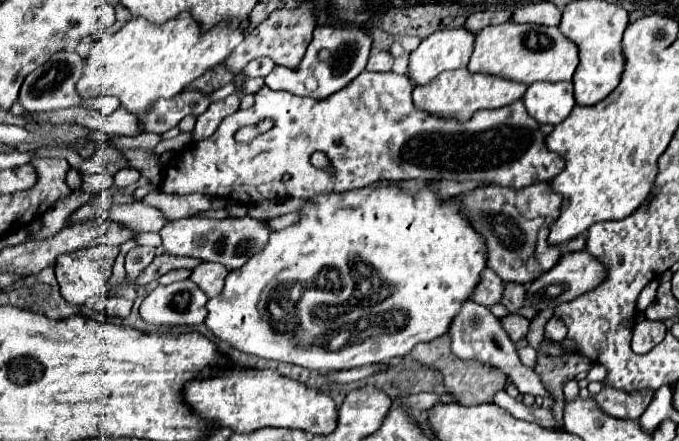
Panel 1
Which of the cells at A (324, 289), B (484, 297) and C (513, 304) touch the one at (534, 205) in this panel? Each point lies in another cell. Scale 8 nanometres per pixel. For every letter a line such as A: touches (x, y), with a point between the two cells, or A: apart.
A: touches (473, 229)
B: touches (496, 273)
C: touches (515, 281)

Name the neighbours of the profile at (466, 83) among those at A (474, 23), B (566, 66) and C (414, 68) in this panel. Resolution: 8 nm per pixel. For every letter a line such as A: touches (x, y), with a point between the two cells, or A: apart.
A: apart
B: touches (496, 76)
C: touches (439, 74)

